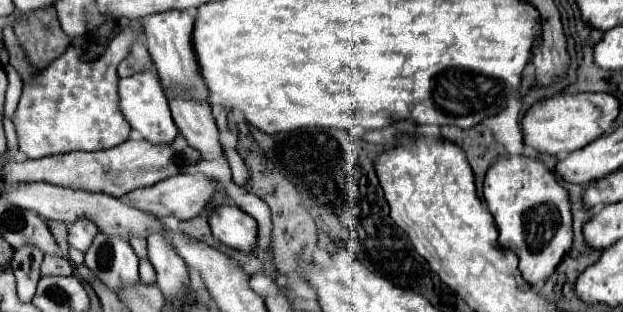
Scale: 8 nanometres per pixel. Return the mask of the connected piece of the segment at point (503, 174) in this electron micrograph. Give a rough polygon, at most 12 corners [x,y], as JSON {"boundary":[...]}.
{"boundary":[[499,158],[483,196],[529,286],[573,242],[555,174]]}

